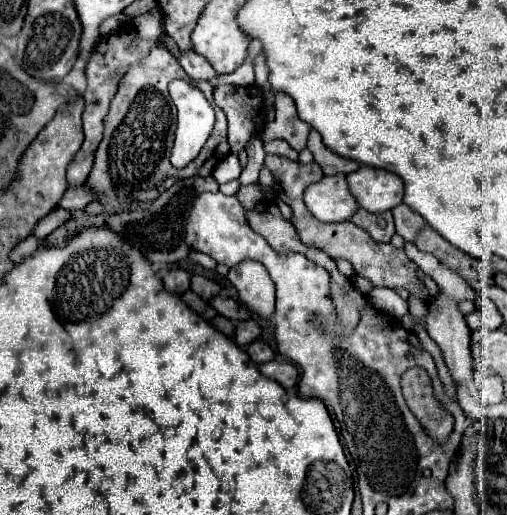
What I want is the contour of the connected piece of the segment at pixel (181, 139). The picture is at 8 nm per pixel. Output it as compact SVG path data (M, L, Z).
M176 79L169 84L168 90L177 108L177 128L170 162L172 162L174 168L184 168L186 164L190 164L200 154L202 146L206 144L206 140L208 140L208 136L210 136L210 132L214 128L216 114L214 114L212 106L208 104L204 94L192 82Z

